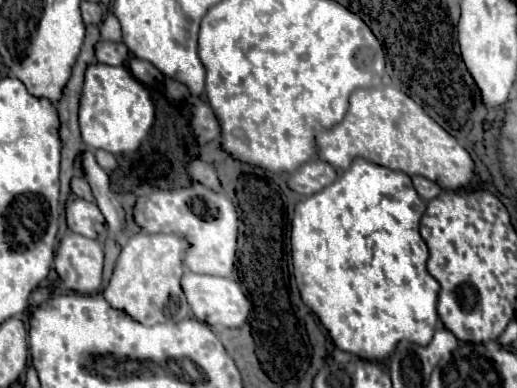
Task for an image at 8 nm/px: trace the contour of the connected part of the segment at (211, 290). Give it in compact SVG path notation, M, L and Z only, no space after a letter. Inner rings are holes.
M185 272L181 276L181 288L187 296L187 304L193 310L195 318L207 326L223 326L223 328L239 328L249 312L251 312L251 302L243 294L243 288L239 282L231 278L219 278L219 276L205 276L205 274L195 274L195 272Z

